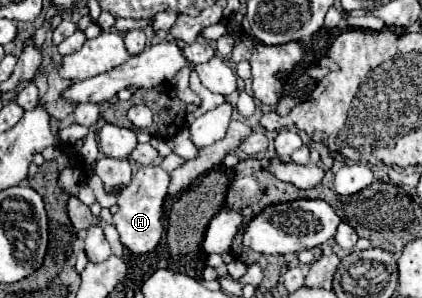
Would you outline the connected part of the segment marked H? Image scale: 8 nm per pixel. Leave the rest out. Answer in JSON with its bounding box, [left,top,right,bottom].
[113,165,169,255]

